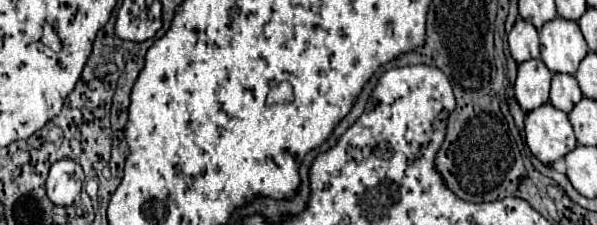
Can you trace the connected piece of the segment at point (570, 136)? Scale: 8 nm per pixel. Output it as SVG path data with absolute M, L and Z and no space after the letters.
M552 103L536 107L526 115L526 143L530 151L546 165L564 157L576 147L576 137L568 115Z

